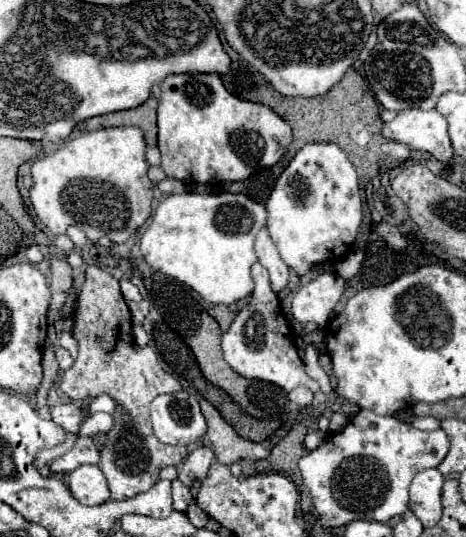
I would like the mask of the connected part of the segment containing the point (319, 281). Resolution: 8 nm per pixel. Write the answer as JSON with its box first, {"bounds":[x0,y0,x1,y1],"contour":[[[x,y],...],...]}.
{"bounds":[292,273,346,327],"contour":[[[322,273],[314,281],[300,287],[292,299],[292,315],[300,323],[314,321],[326,327],[330,313],[342,297],[346,281],[338,273]]]}

